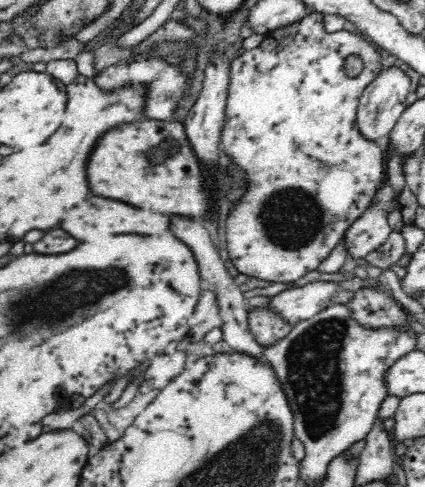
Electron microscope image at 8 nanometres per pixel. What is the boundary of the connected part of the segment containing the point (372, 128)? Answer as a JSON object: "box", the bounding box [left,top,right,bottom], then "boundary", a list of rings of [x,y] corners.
{"box":[356,67,409,141],"boundary":[[[393,67],[382,70],[379,76],[376,76],[376,79],[367,85],[361,95],[356,114],[359,133],[365,139],[375,141],[381,136],[387,137],[387,134],[391,132],[391,129],[406,109],[405,98],[409,94],[409,84],[409,76],[403,70]]]}

